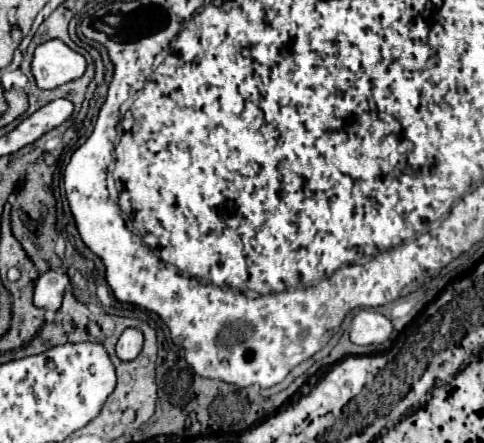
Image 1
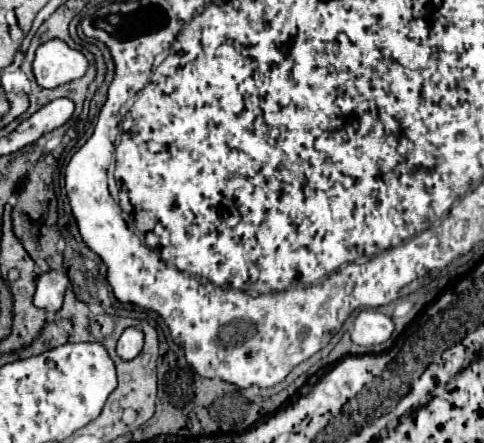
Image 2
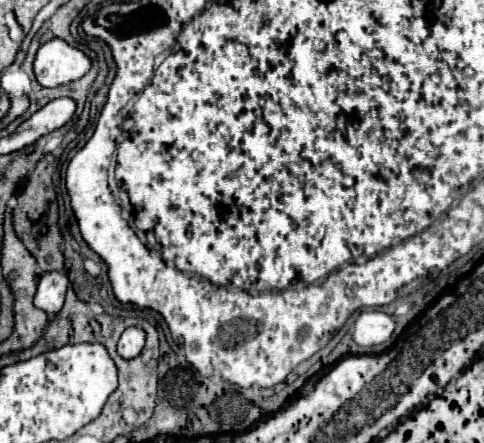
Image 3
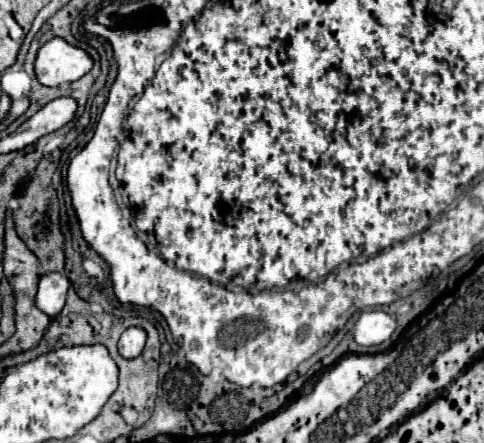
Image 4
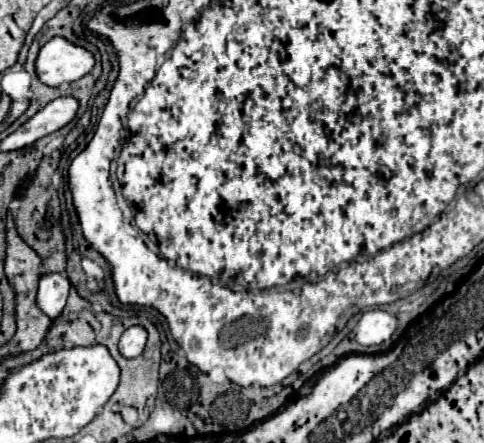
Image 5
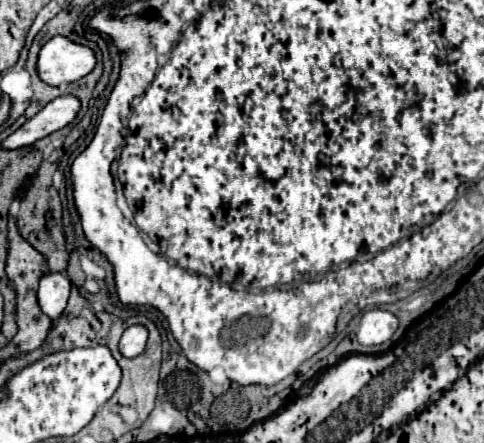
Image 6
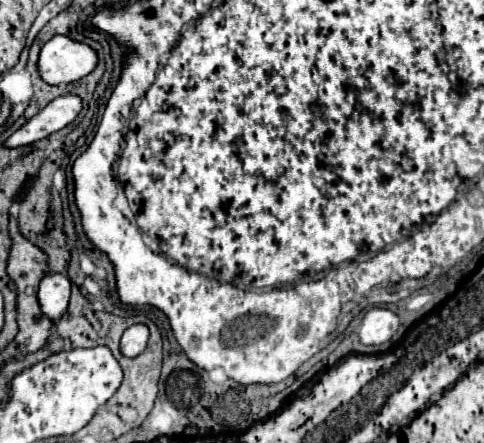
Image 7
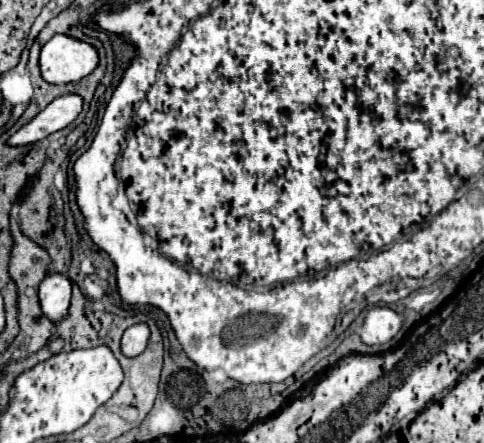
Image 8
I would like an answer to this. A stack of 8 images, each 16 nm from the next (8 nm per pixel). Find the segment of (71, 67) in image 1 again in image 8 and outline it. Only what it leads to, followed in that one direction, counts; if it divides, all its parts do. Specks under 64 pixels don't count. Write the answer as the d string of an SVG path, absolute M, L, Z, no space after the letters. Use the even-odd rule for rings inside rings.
M68 34L52 36L40 52L40 72L50 84L78 82L96 70L98 50Z

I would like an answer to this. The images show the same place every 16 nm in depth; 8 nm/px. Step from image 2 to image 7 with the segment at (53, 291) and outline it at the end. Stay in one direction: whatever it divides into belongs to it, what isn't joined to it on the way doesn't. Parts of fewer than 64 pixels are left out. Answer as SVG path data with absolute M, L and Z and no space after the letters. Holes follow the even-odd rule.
M46 274L40 282L40 308L52 320L60 320L70 302L70 280L64 274Z

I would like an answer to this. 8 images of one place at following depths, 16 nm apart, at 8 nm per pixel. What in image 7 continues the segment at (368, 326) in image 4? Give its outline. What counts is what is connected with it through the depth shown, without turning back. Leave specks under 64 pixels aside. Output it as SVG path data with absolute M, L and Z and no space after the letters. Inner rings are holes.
M372 308L366 312L360 326L362 344L384 344L400 328L400 316L388 308Z

